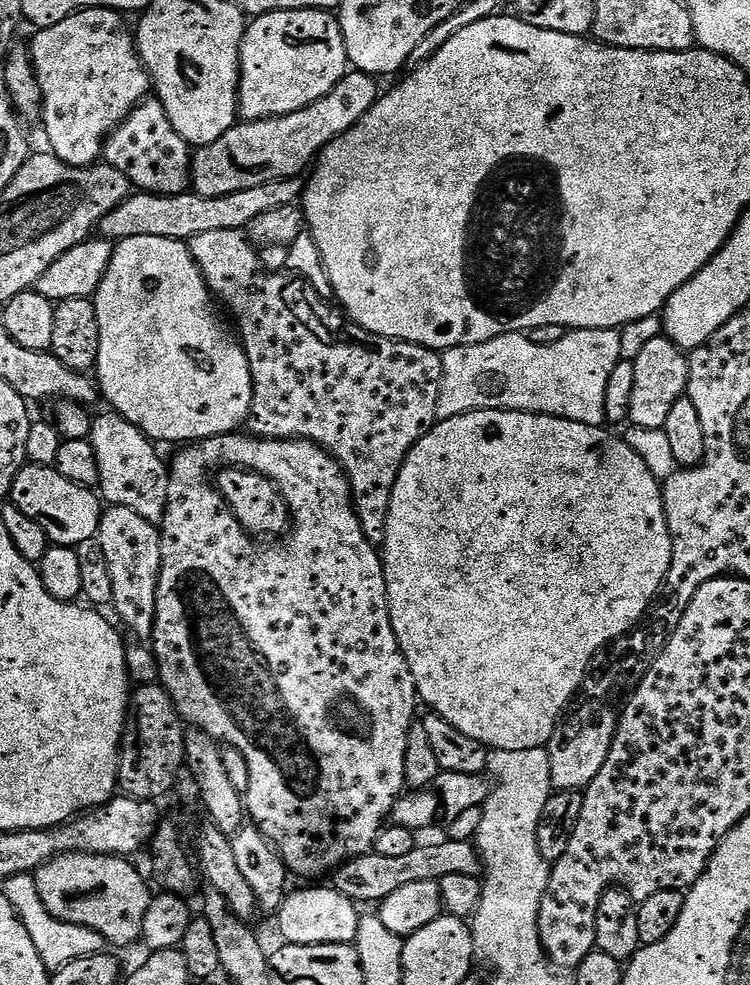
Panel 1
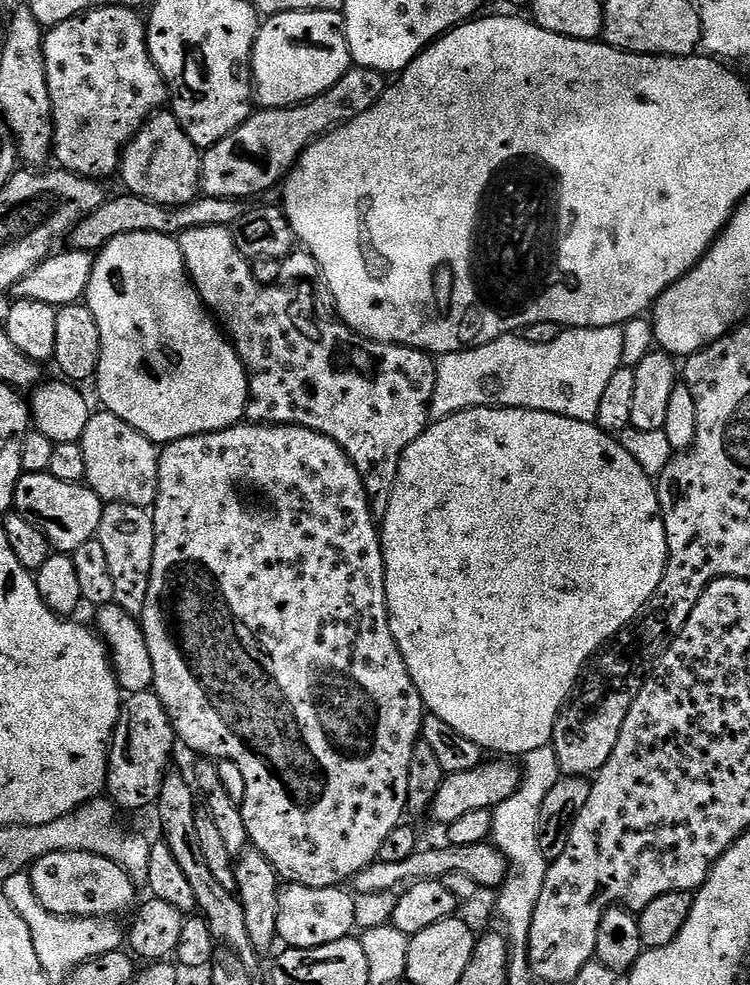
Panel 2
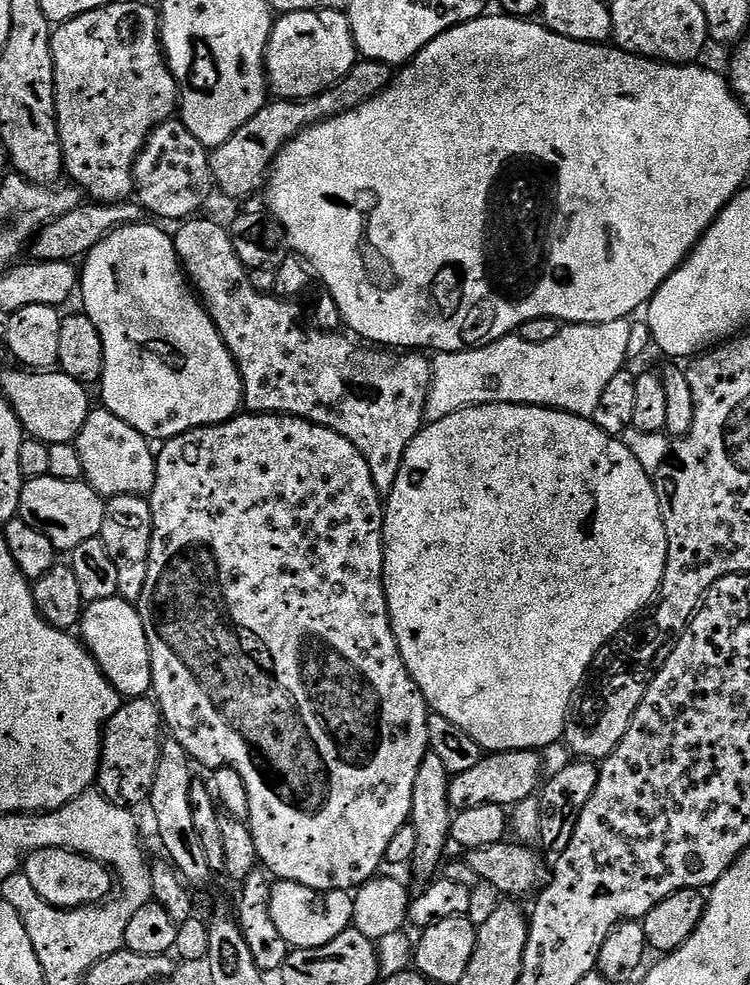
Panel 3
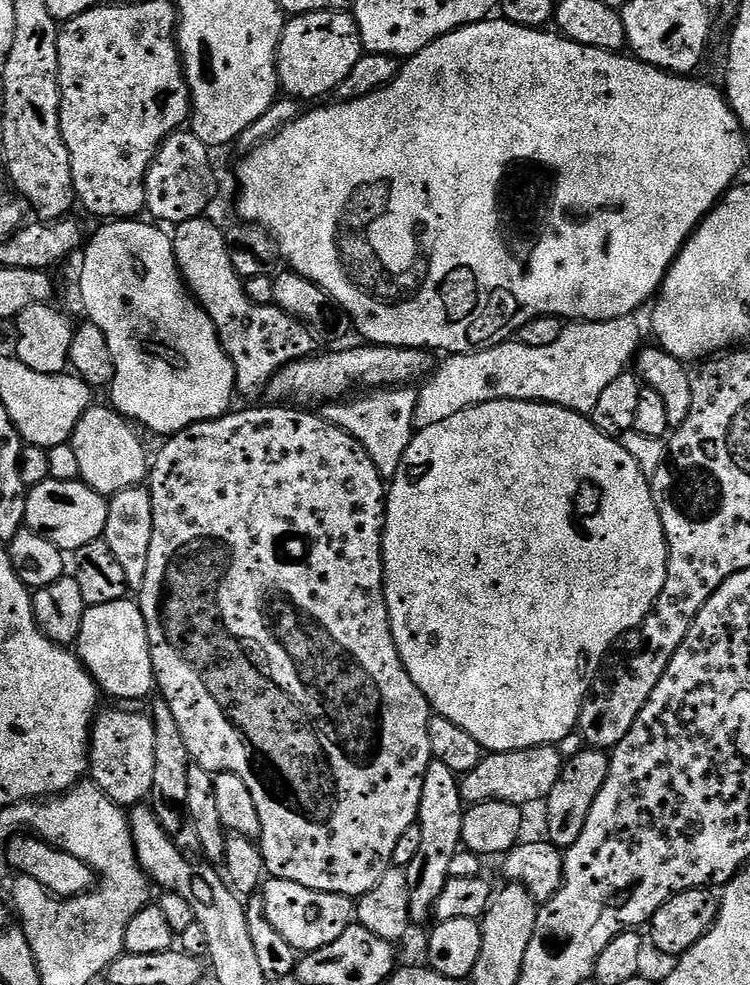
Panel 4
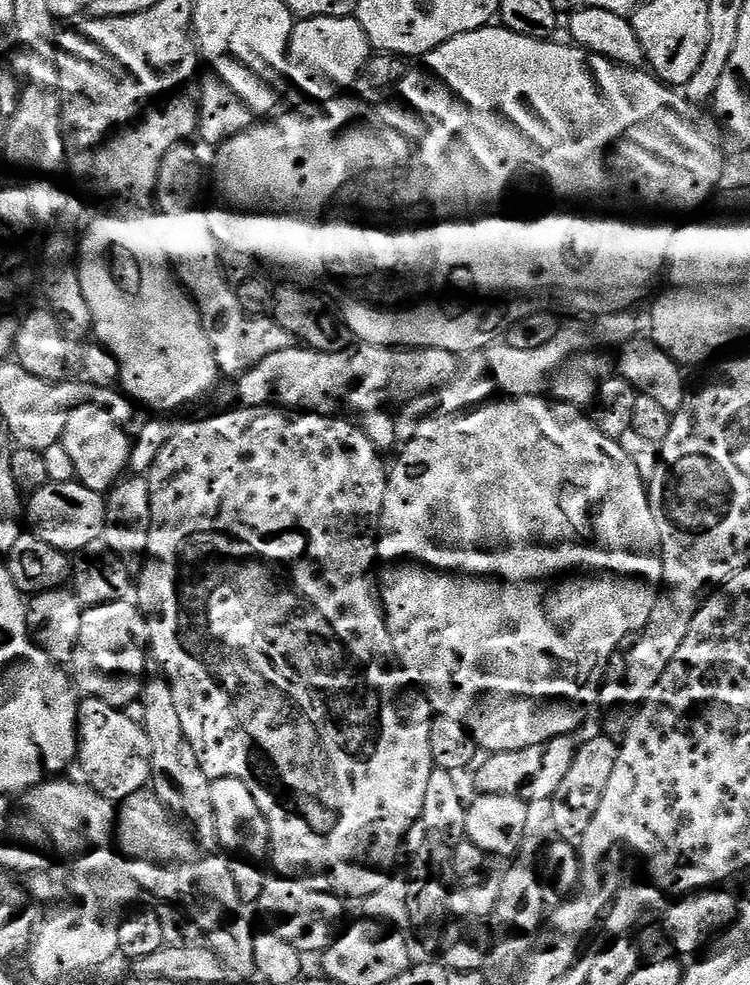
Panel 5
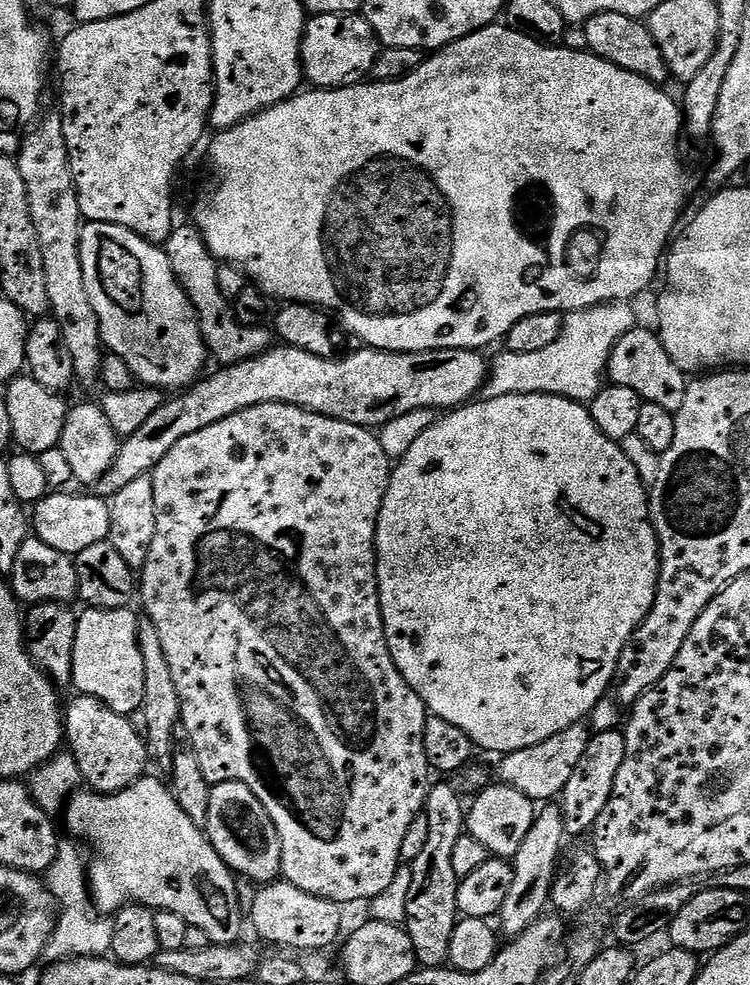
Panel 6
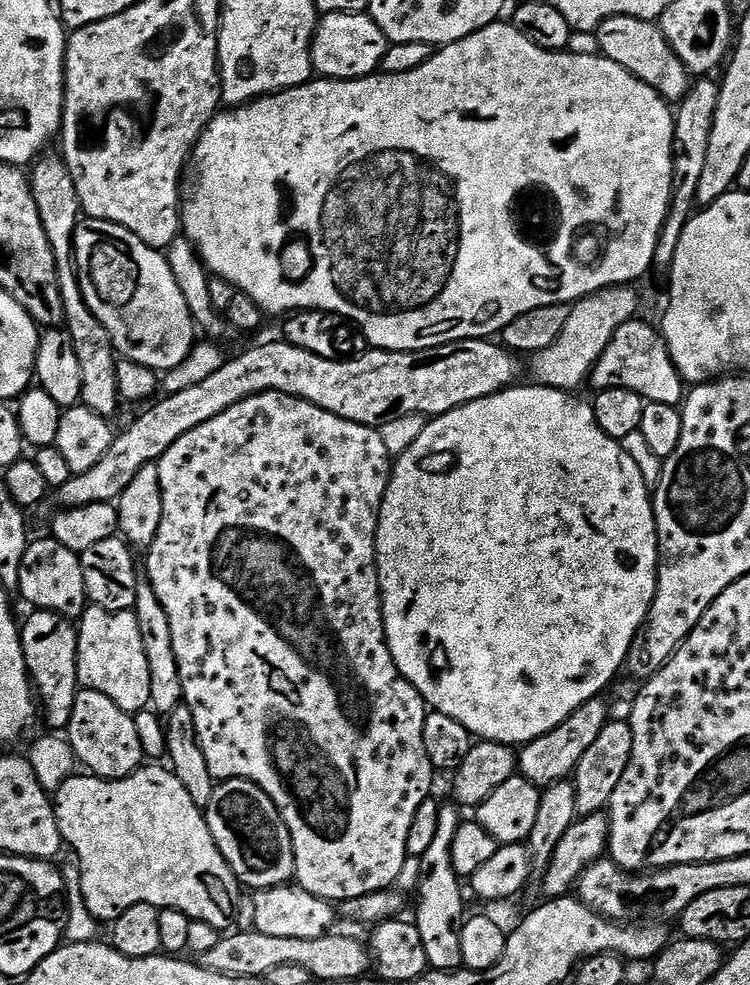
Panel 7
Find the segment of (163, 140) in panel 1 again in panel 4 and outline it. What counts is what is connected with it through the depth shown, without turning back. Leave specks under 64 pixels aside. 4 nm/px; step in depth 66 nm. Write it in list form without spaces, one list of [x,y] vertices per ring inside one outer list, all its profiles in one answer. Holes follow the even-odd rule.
[[[190,130],[171,132],[160,143],[144,176],[147,215],[152,215],[149,217],[153,221],[164,226],[201,219],[216,196],[216,172],[212,169],[212,156],[213,153]]]

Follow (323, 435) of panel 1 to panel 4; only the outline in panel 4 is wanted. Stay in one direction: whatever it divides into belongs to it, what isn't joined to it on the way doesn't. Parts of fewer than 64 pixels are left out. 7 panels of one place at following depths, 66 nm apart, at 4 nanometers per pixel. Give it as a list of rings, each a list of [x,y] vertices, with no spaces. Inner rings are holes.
[[[208,218],[177,224],[172,236],[172,249],[185,288],[188,289],[192,299],[200,305],[200,309],[208,315],[210,322],[214,322],[214,330],[218,334],[220,345],[234,366],[236,392],[239,395],[256,396],[259,392],[261,395],[274,378],[276,371],[285,368],[290,362],[305,360],[308,356],[313,355],[314,337],[307,324],[303,324],[300,320],[293,320],[290,314],[286,314],[273,303],[255,304],[250,302],[250,298],[246,298],[244,280],[234,270],[222,228],[220,232],[219,226],[211,224]],[[412,386],[377,388],[367,394],[329,402],[323,405],[322,415],[355,438],[364,447],[366,454],[370,454],[370,462],[374,462],[378,474],[390,482],[394,474],[398,474],[398,466],[402,466],[402,458],[414,435],[416,393],[417,389]]]

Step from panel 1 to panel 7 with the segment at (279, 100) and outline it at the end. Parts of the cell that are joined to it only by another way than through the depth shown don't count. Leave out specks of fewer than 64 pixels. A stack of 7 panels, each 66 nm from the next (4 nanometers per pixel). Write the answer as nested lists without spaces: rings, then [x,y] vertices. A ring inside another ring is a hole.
[[[326,12],[319,17],[316,32],[312,35],[312,70],[317,77],[326,80],[360,80],[364,76],[373,75],[380,68],[389,46],[386,34],[382,34],[371,15],[363,12]]]

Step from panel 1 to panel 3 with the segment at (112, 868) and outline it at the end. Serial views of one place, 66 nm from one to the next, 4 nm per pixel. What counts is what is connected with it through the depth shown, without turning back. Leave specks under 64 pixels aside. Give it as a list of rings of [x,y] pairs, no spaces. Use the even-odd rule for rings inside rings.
[[[38,849],[27,854],[22,864],[31,885],[50,906],[60,909],[87,908],[107,901],[114,892],[114,876],[102,870],[94,858],[68,849]],[[102,871],[102,872],[100,872]],[[112,892],[112,893],[111,893]]]

